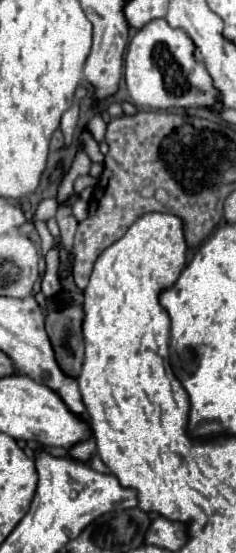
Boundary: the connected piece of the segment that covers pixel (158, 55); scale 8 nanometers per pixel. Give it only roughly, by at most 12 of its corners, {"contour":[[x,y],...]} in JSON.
{"contour":[[166,19],[128,43],[136,105],[220,109],[194,43]]}

